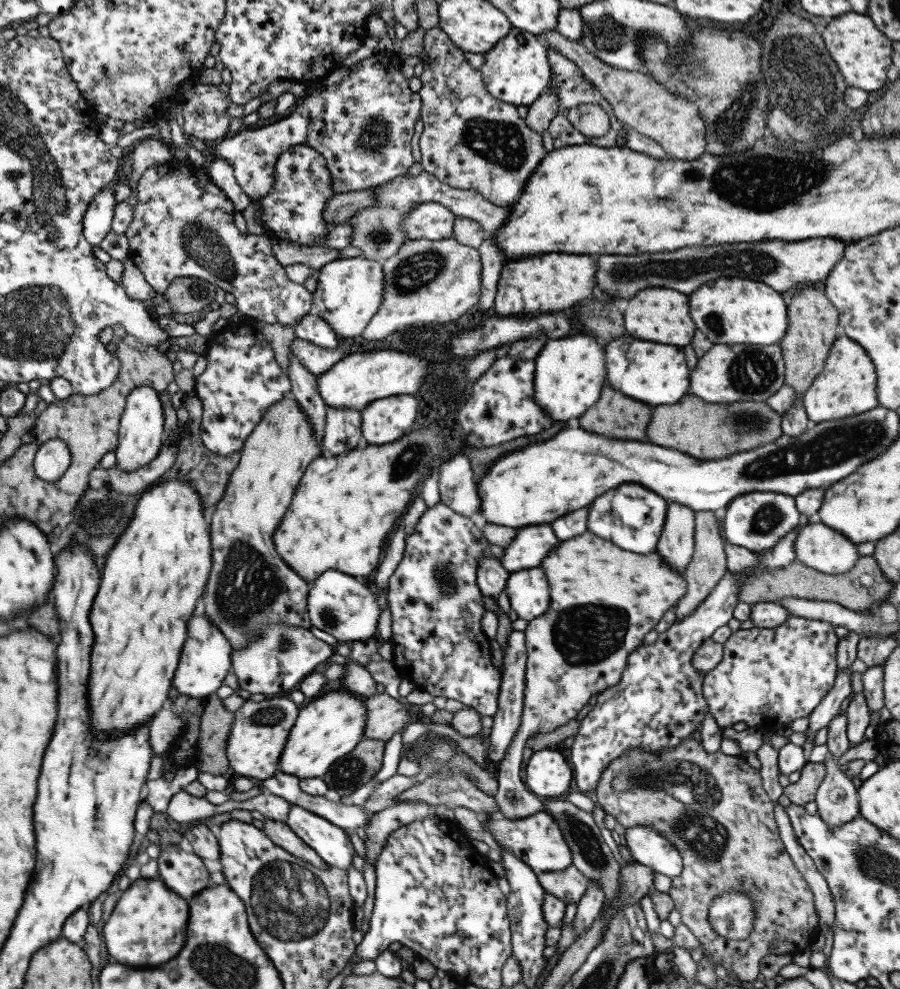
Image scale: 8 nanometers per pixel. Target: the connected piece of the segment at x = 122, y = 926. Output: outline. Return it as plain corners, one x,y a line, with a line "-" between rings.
137,879
119,898
109,920
103,924
103,944
119,964
153,966
171,960
183,946
187,904
173,894
161,879

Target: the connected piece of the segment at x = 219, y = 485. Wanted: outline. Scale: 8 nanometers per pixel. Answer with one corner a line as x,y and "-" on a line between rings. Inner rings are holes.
186,396
182,405
188,413
188,419
185,425
181,426
178,434
165,442
167,445
171,444
176,448
175,460
157,480
145,488
145,491
149,491
150,487
155,487
159,483
165,483
165,481
179,481
181,483
181,480
185,480
185,483
189,483
195,489
195,492
200,498
200,505
203,509
206,509
211,504
216,504
222,497
222,494
226,490
229,475
238,463
240,453
238,450
238,452
228,454
227,456
212,457
208,450
201,444
198,435
198,426
202,413
200,400
196,396

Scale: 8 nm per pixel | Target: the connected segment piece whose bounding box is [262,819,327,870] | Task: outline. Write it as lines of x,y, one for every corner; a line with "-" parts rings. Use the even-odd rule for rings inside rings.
271,819
263,821
262,832
277,846
285,852
308,862
311,866
326,870
327,864
317,856
313,849
309,848
300,838
297,838
284,822
277,822

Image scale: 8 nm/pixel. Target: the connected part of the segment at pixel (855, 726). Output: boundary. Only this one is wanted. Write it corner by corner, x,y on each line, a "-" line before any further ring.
852,672
851,695
847,708
845,708
845,717
847,717
847,726
845,726
846,738
851,747
861,744
864,738
864,731
870,725
869,710
864,700
861,690
861,672

